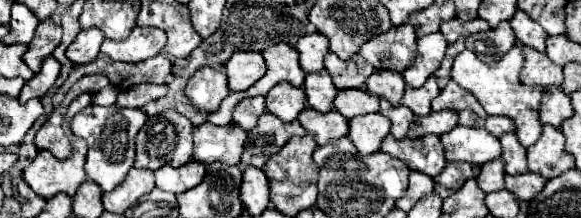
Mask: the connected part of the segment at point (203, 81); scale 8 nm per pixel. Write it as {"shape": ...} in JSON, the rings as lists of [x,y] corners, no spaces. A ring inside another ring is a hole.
{"shape":[[[200,68],[186,86],[186,96],[190,102],[202,110],[202,112],[216,112],[222,104],[222,100],[230,94],[226,74],[214,70],[214,68]]]}

